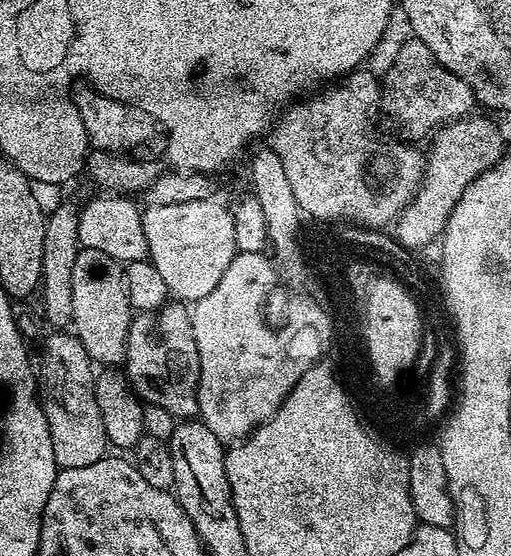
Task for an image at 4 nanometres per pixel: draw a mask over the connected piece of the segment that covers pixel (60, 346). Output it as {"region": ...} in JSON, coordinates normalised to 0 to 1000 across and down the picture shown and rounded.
{"region":[[[108,594],[90,608],[80,629],[80,640],[72,644],[72,714],[88,741],[88,763],[96,763],[96,786],[104,791],[104,827],[114,835],[117,845],[166,842],[166,835],[190,835],[190,827],[198,827],[211,815],[213,797],[205,777],[205,763],[198,763],[198,734],[190,734],[190,712],[186,710],[188,671],[188,660],[182,656],[172,635],[166,633],[166,622],[159,619],[155,608],[143,597]]]}

